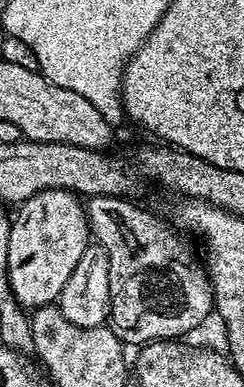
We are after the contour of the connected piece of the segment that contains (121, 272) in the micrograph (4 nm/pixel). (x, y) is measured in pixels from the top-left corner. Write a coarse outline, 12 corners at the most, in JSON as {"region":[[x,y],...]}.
{"region":[[89,197],[110,259],[106,324],[125,346],[213,312],[207,268],[164,222]]}

